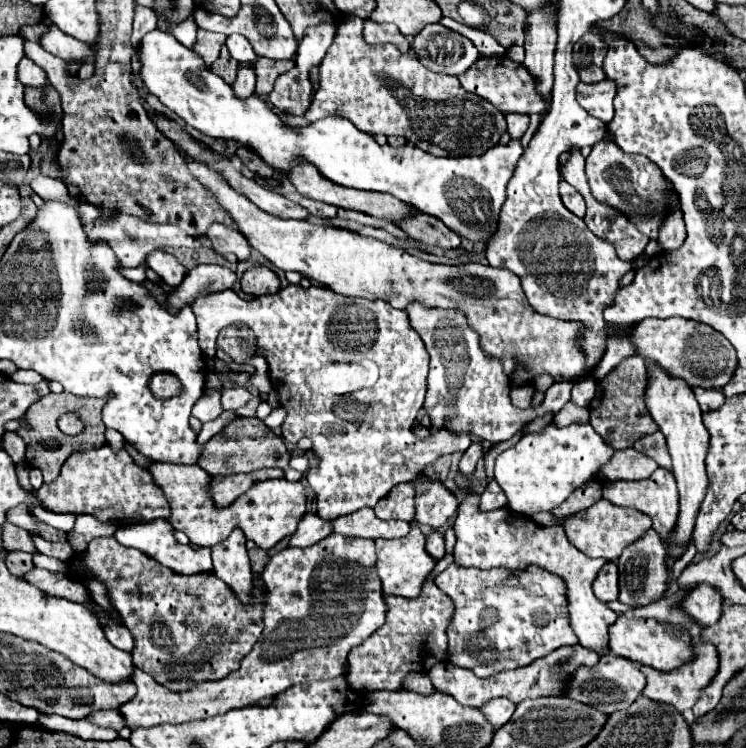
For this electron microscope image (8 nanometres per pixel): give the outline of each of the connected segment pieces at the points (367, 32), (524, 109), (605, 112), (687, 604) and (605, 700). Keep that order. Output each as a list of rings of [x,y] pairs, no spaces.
[[[371,19],[365,21],[365,29],[363,29],[363,37],[367,43],[395,43],[401,51],[409,51],[411,43],[405,35],[401,35],[401,31],[393,25],[379,25]]]
[[[481,57],[473,67],[469,67],[463,75],[459,75],[461,85],[469,93],[477,93],[485,99],[489,99],[495,107],[501,107],[505,113],[547,113],[545,99],[537,93],[535,77],[523,67],[523,63],[515,63],[509,57]]]
[[[611,79],[587,85],[577,85],[577,101],[579,105],[593,117],[609,123],[613,119],[613,97],[617,93],[617,83]]]
[[[701,583],[685,597],[685,601],[681,605],[695,621],[699,621],[703,627],[707,627],[707,625],[715,625],[719,621],[721,607],[723,607],[723,595],[719,593],[717,587]]]
[[[613,653],[603,655],[597,663],[597,667],[579,667],[573,675],[573,681],[569,681],[567,697],[573,697],[577,701],[589,703],[591,707],[597,707],[603,713],[615,713],[621,709],[627,709],[635,703],[635,699],[641,695],[645,687],[645,675],[637,669],[637,665],[629,659],[621,659]]]

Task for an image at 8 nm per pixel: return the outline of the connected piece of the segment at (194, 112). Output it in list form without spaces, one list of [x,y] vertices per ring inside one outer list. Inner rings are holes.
[[[157,29],[141,43],[141,63],[145,87],[189,127],[203,135],[233,139],[249,147],[281,175],[289,175],[295,161],[307,161],[335,185],[389,193],[421,213],[441,219],[451,231],[475,243],[485,243],[497,229],[505,187],[523,155],[521,141],[511,139],[507,145],[495,145],[483,155],[433,157],[415,145],[379,145],[345,117],[325,117],[305,127],[291,127],[269,101],[257,95],[247,99],[235,97],[233,87],[207,71],[203,59],[195,51],[183,47],[173,35]]]

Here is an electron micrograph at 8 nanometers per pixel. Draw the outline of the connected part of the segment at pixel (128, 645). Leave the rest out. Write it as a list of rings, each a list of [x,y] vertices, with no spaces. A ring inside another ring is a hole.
[[[107,613],[107,617],[109,617],[109,625],[105,627],[107,639],[109,639],[117,649],[131,653],[131,649],[133,649],[133,637],[131,637],[131,633],[129,633],[123,625],[117,625],[117,623],[111,619],[109,613]]]

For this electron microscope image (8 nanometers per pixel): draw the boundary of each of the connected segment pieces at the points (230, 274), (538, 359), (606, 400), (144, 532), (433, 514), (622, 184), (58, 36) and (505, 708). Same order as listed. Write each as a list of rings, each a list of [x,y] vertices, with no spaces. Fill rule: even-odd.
[[[197,265],[187,273],[181,287],[169,295],[171,309],[181,309],[183,305],[191,305],[193,299],[201,295],[209,295],[215,291],[231,289],[237,281],[235,271],[221,265]]]
[[[187,159],[189,171],[217,195],[217,201],[235,219],[239,231],[249,239],[249,245],[267,257],[281,271],[297,271],[307,279],[317,281],[331,291],[345,297],[383,299],[395,309],[405,309],[409,301],[419,301],[431,307],[461,309],[467,315],[469,325],[479,333],[485,353],[501,359],[509,379],[533,381],[541,373],[549,373],[555,381],[573,381],[585,373],[585,355],[579,347],[581,323],[559,321],[533,313],[519,279],[505,269],[489,265],[433,265],[419,257],[409,255],[403,249],[389,247],[381,241],[359,237],[349,231],[341,231],[329,225],[315,225],[311,221],[285,221],[261,211],[249,199],[239,195],[215,175],[211,167],[199,161]]]
[[[635,355],[625,359],[615,367],[603,381],[597,383],[597,395],[591,401],[591,427],[601,435],[601,439],[615,451],[633,447],[633,443],[645,435],[659,431],[645,407],[645,359]]]
[[[157,521],[157,523],[145,523],[145,525],[129,525],[129,527],[119,527],[117,529],[117,541],[123,545],[131,545],[135,547],[135,533],[129,535],[131,531],[129,529],[135,529],[137,531],[137,549],[143,551],[145,555],[157,559],[161,565],[177,571],[179,575],[195,575],[195,573],[205,573],[205,571],[211,571],[213,565],[211,565],[211,549],[209,547],[199,547],[199,549],[193,549],[191,545],[181,545],[177,543],[177,539],[173,537],[173,527],[169,525],[169,521]]]
[[[425,479],[419,483],[415,521],[433,529],[443,529],[457,511],[455,493],[447,491],[439,481]]]
[[[599,141],[593,145],[591,155],[587,157],[587,179],[591,185],[591,193],[597,201],[617,207],[621,213],[629,217],[629,221],[639,227],[649,239],[657,239],[657,231],[665,219],[665,211],[669,209],[669,199],[665,195],[667,179],[661,175],[661,169],[643,155],[623,153],[611,141]]]
[[[51,25],[43,35],[41,35],[41,47],[55,57],[61,59],[81,59],[81,55],[89,55],[89,49],[85,43],[79,43],[79,39],[73,39],[65,35],[57,25]]]
[[[493,699],[491,703],[487,703],[487,705],[481,709],[481,713],[483,713],[483,715],[489,719],[489,723],[493,723],[497,729],[503,727],[503,725],[511,719],[513,711],[515,711],[515,705],[509,703],[507,699]]]

